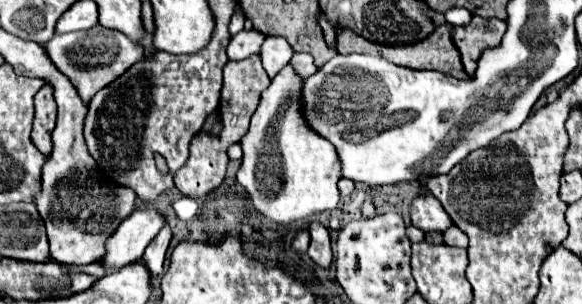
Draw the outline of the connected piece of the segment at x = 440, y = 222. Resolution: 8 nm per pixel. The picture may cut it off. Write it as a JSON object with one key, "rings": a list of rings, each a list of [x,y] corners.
{"rings":[[[431,193],[427,195],[417,195],[411,203],[411,223],[419,227],[421,231],[445,231],[451,225],[449,215],[445,213],[443,205],[433,197]]]}

